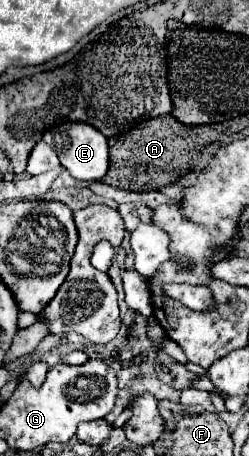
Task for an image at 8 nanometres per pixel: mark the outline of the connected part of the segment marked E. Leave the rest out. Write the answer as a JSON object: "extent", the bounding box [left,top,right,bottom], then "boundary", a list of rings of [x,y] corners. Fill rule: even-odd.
{"extent":[43,123,109,183],"boundary":[[[87,123],[57,125],[57,127],[49,129],[47,135],[43,135],[43,141],[57,151],[61,165],[71,173],[71,177],[75,177],[79,181],[89,181],[89,183],[101,181],[103,175],[107,175],[107,171],[109,171],[107,137],[103,137],[99,131],[95,131],[95,127],[91,127]]]}

